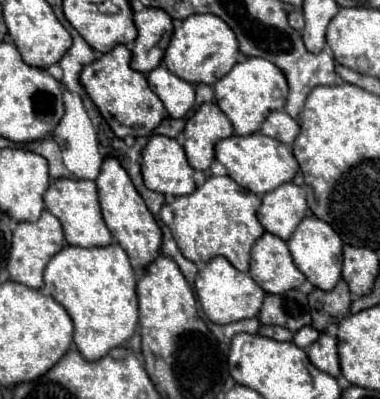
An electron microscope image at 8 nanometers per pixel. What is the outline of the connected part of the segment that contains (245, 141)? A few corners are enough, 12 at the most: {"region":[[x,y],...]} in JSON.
{"region":[[262,133],[232,135],[216,159],[264,195],[298,173],[292,149]]}

